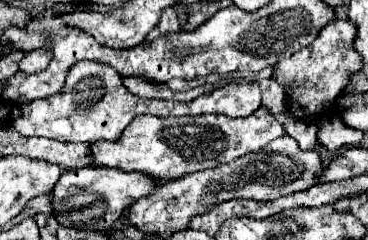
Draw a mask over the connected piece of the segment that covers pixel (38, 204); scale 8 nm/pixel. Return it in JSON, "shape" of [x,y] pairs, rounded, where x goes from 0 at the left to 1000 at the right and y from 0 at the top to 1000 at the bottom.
{"shape":[[[120,813],[120,821],[87,829],[87,838],[82,838],[82,871],[87,871],[87,888],[98,888],[98,879],[120,879],[125,896],[136,896],[136,888],[141,888],[141,863],[136,863],[136,821],[130,821],[130,813]]]}

